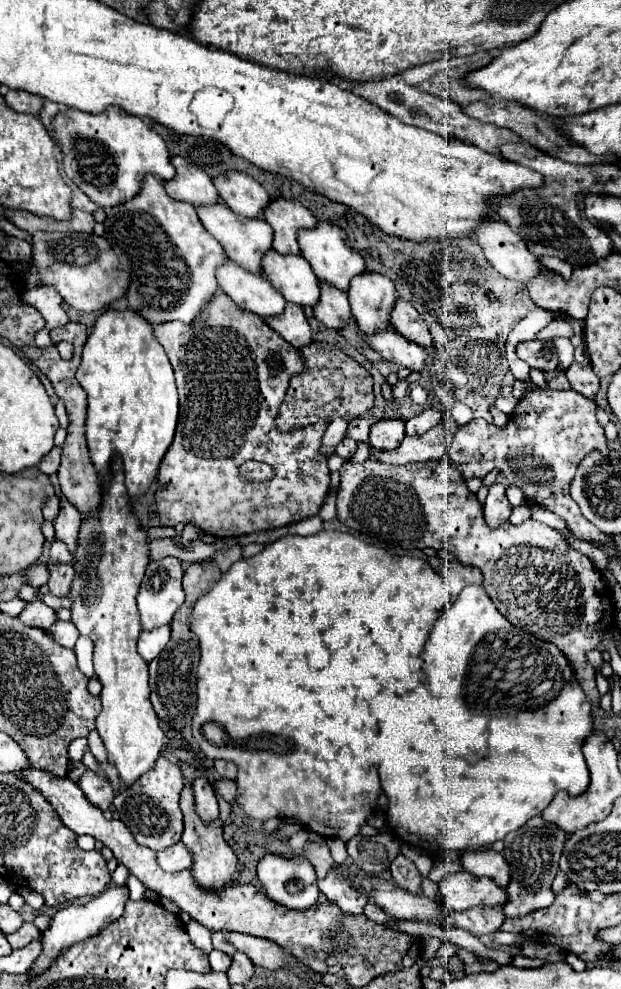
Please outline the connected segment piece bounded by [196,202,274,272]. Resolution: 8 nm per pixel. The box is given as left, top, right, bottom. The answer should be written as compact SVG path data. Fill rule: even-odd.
M224 202L200 206L200 208L196 208L196 212L198 212L198 218L204 224L204 228L222 244L222 248L230 260L234 260L236 264L240 264L248 272L260 272L262 270L260 260L262 260L264 252L272 248L272 236L274 236L270 224L264 218L248 220L248 218L232 212Z

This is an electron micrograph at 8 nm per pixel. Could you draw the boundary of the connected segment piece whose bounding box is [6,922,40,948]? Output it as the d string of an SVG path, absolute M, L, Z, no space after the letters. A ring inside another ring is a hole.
M24 922L24 926L22 926L18 932L10 934L10 936L6 936L6 938L8 938L8 942L10 942L12 948L22 948L22 946L30 944L32 940L36 940L38 934L40 934L40 932L38 932L38 928L36 928L32 922Z

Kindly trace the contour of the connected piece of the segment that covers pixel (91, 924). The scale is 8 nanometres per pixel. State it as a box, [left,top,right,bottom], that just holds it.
[28,886,128,972]

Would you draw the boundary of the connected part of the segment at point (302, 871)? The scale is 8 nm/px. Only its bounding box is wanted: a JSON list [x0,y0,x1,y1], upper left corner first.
[258,854,318,908]

